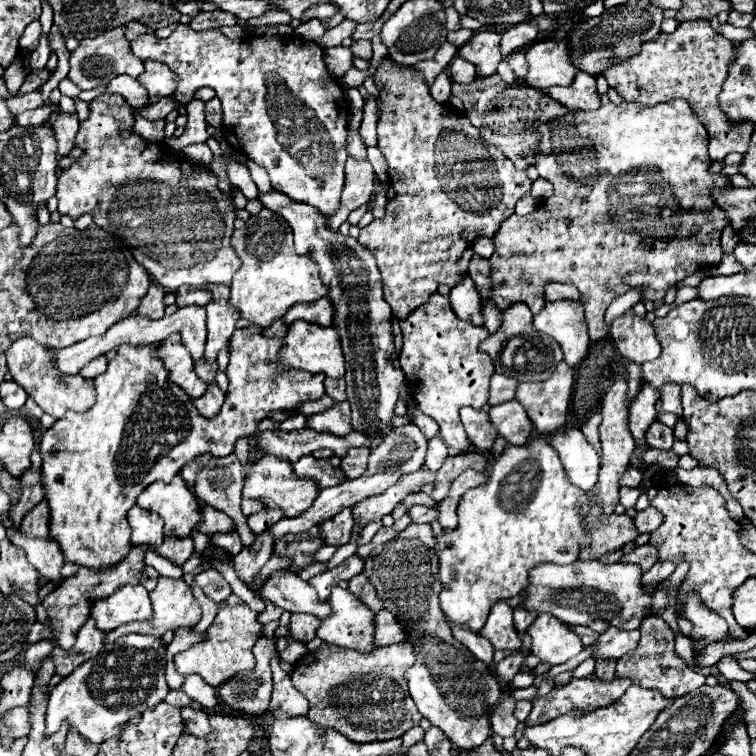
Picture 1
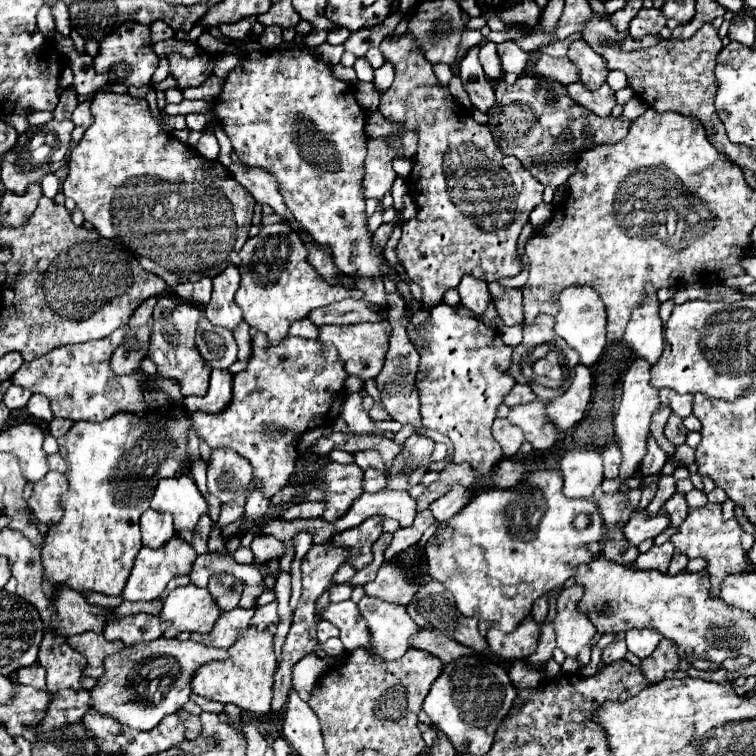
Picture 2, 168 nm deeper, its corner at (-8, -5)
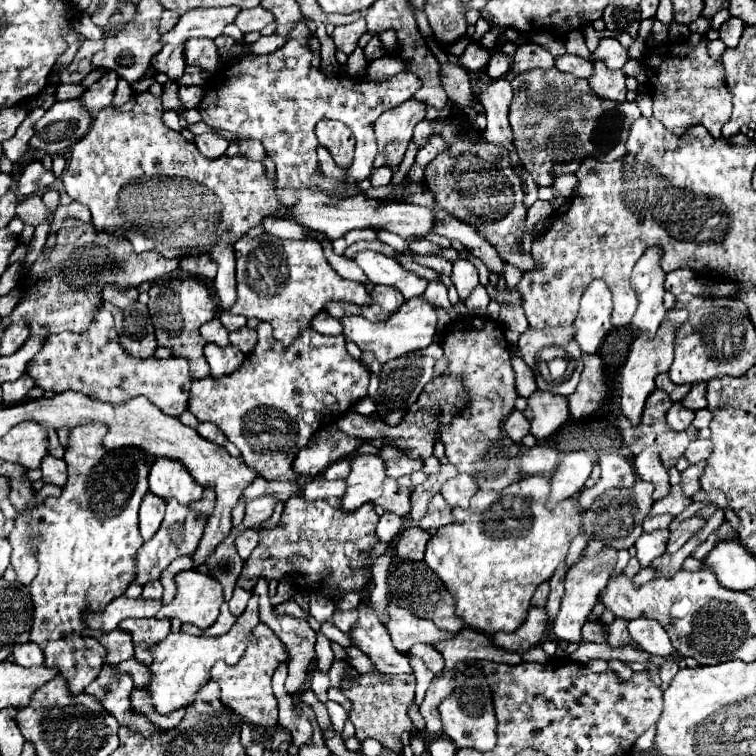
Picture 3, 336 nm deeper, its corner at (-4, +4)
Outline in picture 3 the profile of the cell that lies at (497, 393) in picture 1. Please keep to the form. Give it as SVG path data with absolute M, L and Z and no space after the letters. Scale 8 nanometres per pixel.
M514 355L512 365L514 365L514 371L516 371L516 391L518 391L518 395L520 397L532 395L536 391L532 369L520 359L520 355Z

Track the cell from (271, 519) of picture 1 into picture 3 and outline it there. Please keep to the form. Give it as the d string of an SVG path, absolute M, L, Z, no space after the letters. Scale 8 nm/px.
M316 479L316 483L308 483L308 487L304 487L302 497L312 501L312 499L328 499L328 497L342 497L346 489L346 483L340 481L324 481L324 479Z

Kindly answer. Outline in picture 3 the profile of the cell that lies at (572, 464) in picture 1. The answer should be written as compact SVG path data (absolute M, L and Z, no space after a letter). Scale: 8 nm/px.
M586 451L566 453L562 457L558 469L550 477L552 491L550 491L548 507L554 507L562 499L576 497L584 489L584 483L590 477L592 467L594 467L594 463Z

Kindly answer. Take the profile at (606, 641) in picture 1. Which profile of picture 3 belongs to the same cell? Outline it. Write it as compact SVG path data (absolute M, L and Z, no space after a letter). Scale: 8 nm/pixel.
M632 619L628 623L628 633L634 643L638 643L644 651L652 655L670 655L674 653L674 647L668 639L668 633L664 627L654 619Z

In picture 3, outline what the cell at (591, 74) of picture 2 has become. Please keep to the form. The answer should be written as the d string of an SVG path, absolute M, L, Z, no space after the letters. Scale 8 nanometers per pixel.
M602 39L592 51L592 63L602 61L608 69L620 69L628 61L628 49L622 47L616 39Z

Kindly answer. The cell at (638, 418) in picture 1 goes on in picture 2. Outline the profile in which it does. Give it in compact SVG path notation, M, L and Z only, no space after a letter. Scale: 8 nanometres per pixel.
M650 436L650 438L648 438L648 452L646 452L646 456L642 458L642 462L640 462L640 472L642 472L644 476L660 474L666 460L668 460L666 454L660 450L660 446L658 446L658 444L652 440L652 436Z

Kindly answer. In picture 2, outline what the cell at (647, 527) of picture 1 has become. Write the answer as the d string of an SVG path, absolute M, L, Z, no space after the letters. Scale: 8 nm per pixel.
M676 492L664 506L664 510L670 514L672 526L680 526L684 522L684 516L688 516L688 502L684 496L684 492Z

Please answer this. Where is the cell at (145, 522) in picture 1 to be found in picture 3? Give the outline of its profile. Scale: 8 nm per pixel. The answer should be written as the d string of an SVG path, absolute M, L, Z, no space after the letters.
M146 493L140 505L140 535L144 541L150 541L154 537L164 519L164 511L166 511L166 501L152 493Z

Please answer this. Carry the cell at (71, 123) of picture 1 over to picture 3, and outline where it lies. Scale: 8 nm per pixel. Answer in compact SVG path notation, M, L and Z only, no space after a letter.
M108 71L108 73L102 75L100 81L94 83L94 87L86 89L86 93L80 95L80 101L86 107L86 111L96 113L96 111L104 109L106 105L110 105L114 89L116 89L116 83L118 83L118 75Z

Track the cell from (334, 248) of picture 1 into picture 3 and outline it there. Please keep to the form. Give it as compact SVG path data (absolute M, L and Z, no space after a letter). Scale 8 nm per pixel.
M246 139L244 143L232 143L230 149L226 151L228 157L232 155L242 155L250 161L264 161L266 159L266 151L264 151L264 145L260 141L250 141Z

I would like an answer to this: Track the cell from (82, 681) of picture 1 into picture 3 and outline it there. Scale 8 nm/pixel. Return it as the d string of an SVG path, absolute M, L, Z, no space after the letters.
M252 595L248 601L248 607L244 609L244 613L238 617L234 627L226 635L204 637L204 635L188 635L184 631L170 633L166 639L162 639L160 643L150 647L150 653L154 655L154 661L148 665L152 679L140 691L144 691L148 695L156 713L160 713L160 715L166 715L174 709L186 707L186 703L190 703L194 699L194 693L202 685L208 683L210 669L216 661L222 659L228 665L236 665L240 661L240 655L244 655L244 651L246 651L246 643L252 639L252 629L258 623L260 623L260 619L258 619L258 595Z

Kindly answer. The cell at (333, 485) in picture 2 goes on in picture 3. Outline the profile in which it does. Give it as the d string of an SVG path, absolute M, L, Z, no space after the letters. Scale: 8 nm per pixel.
M354 455L350 457L350 473L344 479L346 491L342 495L342 511L354 511L356 507L380 497L384 475L384 461L378 455Z

